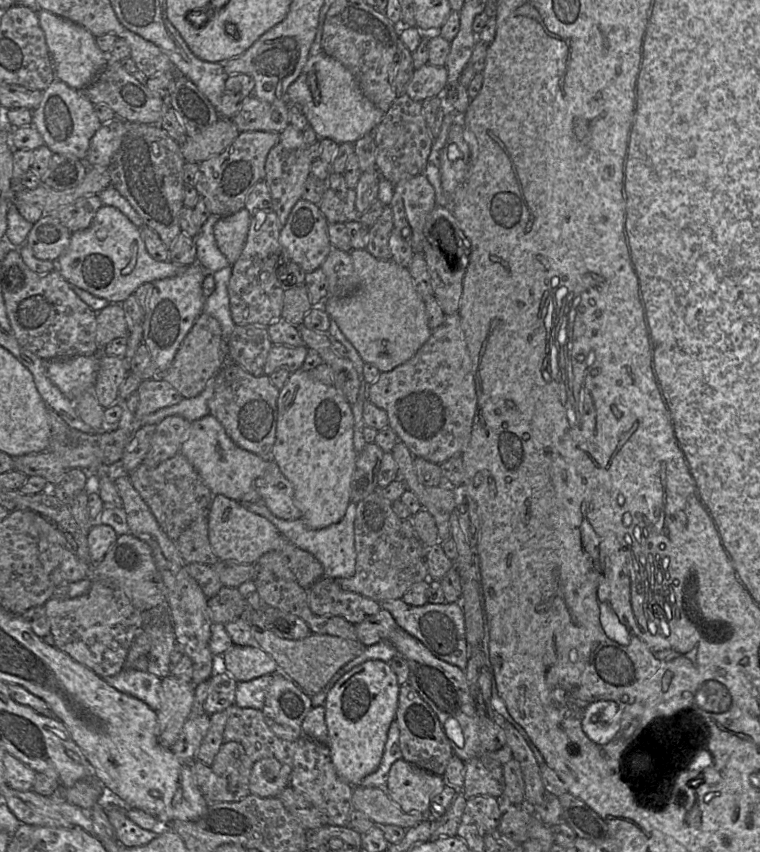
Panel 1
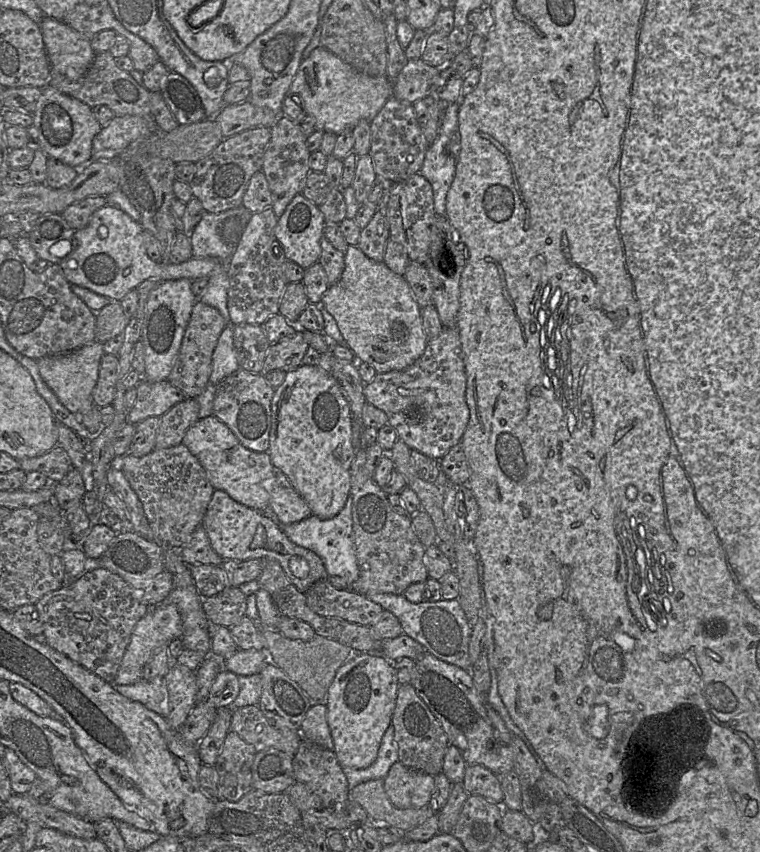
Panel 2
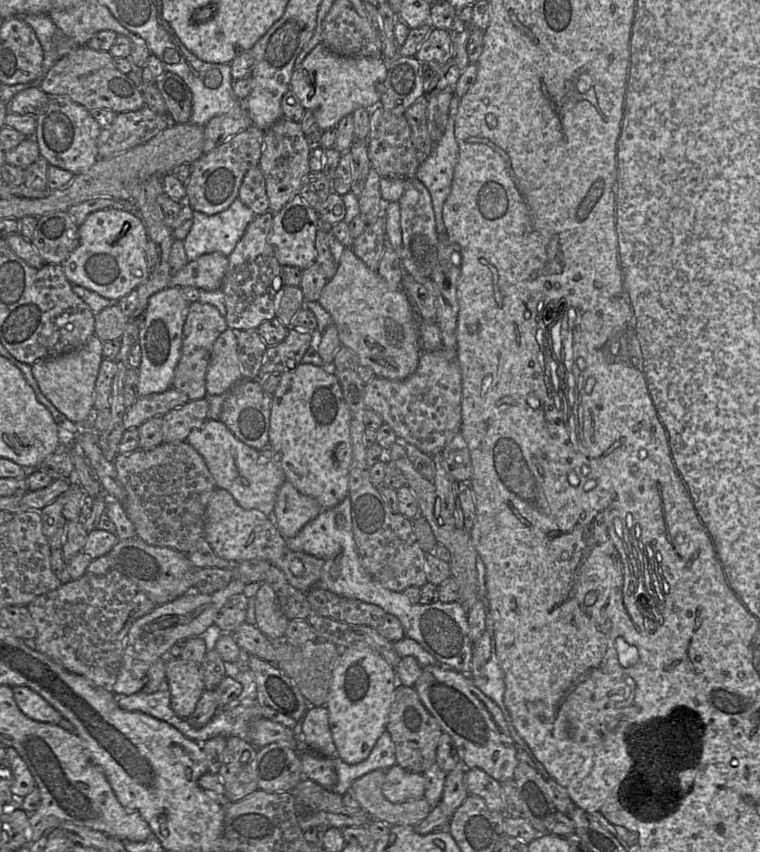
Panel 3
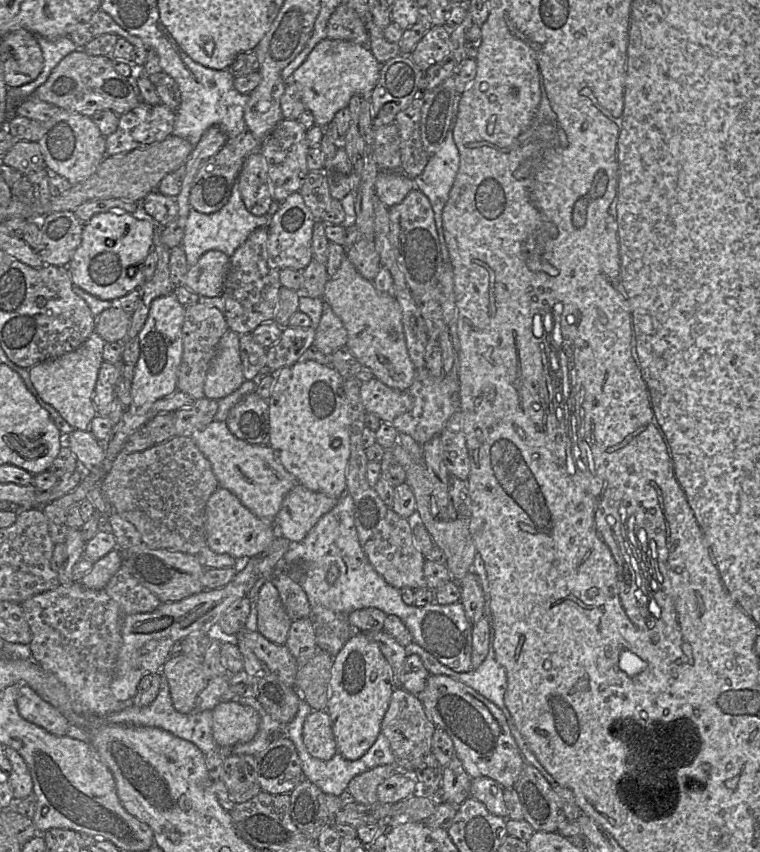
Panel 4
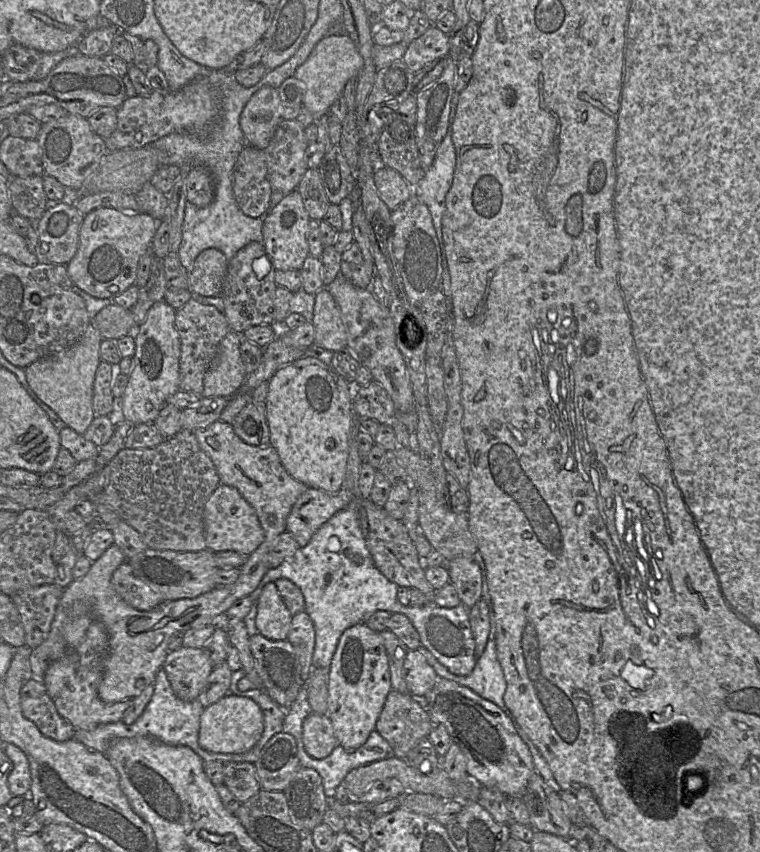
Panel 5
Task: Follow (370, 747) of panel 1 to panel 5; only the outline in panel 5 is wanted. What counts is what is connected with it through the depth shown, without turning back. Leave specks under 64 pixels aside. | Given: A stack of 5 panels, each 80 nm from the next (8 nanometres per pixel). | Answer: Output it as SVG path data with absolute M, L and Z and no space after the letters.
M365 623L346 629L333 655L328 681L327 716L335 736L347 752L354 752L365 744L391 691L388 656L379 633Z

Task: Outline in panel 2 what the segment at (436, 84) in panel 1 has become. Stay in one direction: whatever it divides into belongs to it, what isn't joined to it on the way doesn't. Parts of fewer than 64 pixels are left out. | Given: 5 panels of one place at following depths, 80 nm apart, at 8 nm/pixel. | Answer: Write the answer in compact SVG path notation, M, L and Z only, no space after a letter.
M408 60L393 81L393 97L411 104L429 95L435 96L435 87L440 69L425 61Z

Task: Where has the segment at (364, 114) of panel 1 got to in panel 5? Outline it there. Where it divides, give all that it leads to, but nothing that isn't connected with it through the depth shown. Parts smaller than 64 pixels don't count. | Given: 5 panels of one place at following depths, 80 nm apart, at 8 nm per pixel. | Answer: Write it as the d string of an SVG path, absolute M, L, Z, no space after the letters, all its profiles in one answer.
M327 35L315 46L307 60L295 71L294 76L305 85L303 106L314 115L314 123L318 117L329 114L331 105L341 96L346 83L353 77L357 77L363 68L363 58L358 52L354 42L348 35Z

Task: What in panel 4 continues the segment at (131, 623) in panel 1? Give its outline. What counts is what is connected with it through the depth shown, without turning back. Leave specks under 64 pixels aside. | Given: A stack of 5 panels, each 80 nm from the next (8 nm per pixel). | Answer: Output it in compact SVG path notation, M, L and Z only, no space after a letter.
M120 567L107 585L99 590L73 582L37 594L20 603L23 616L32 633L29 644L31 659L44 671L54 674L65 686L75 712L89 712L98 717L120 712L132 705L132 700L122 702L115 699L110 690L122 645L121 630L124 618L131 614L152 612L160 604L161 601L156 595L142 585L126 567Z

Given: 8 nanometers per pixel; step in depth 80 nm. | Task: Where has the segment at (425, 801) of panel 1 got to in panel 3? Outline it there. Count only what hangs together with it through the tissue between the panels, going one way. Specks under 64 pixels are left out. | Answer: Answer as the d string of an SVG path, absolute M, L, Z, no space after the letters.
M395 764L386 772L382 793L394 804L421 799L424 798L425 779L422 774L409 772Z

